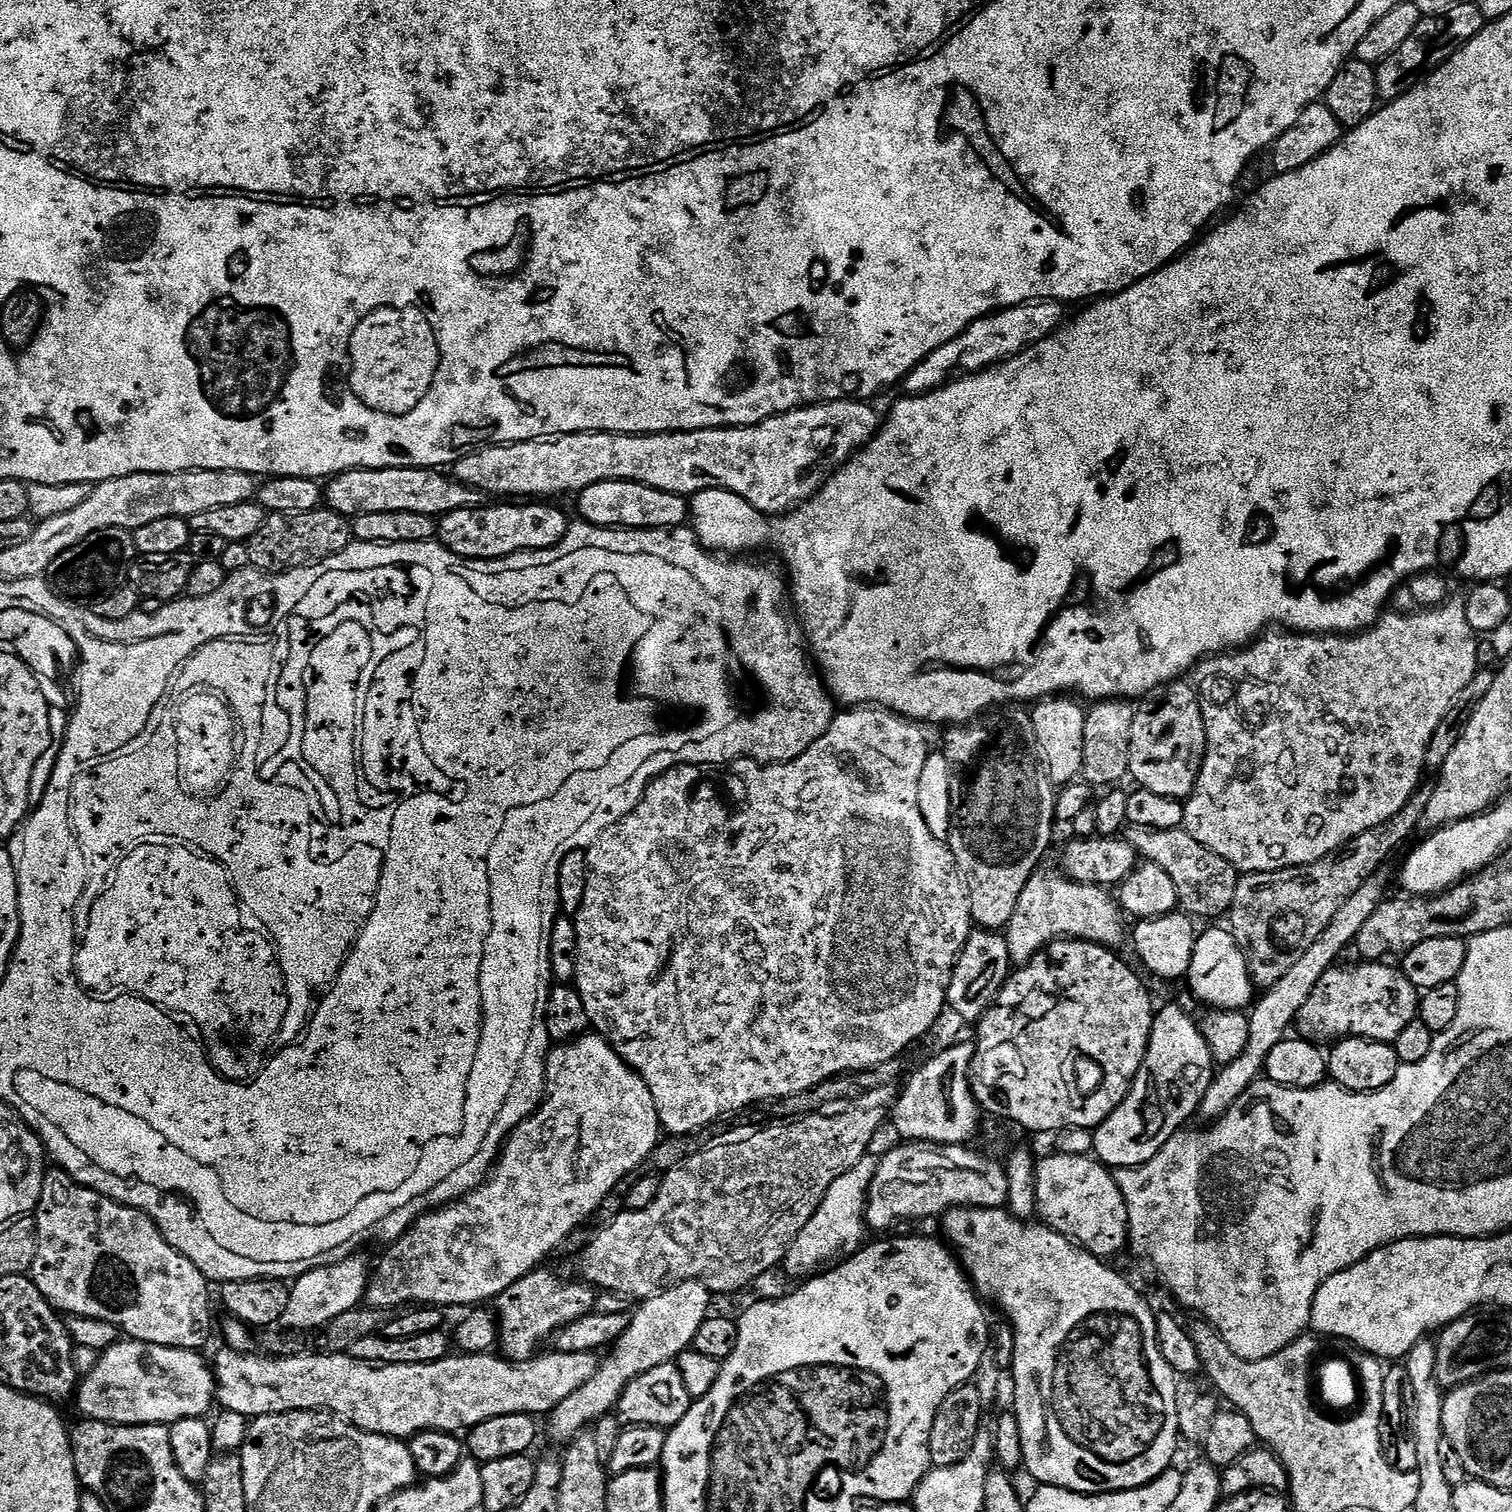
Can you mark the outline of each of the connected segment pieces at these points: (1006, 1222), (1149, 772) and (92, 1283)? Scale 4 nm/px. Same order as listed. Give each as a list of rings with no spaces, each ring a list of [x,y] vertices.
[[[950,1208],[943,1213],[943,1239],[954,1249],[973,1288],[981,1297],[996,1300],[996,1304],[1005,1312],[1007,1323],[1012,1325],[1016,1341],[1014,1342],[1014,1362],[1010,1369],[1012,1392],[1016,1395],[1014,1411],[1018,1418],[1018,1430],[1022,1438],[1023,1467],[1037,1481],[1037,1485],[1053,1484],[1055,1488],[1065,1488],[1071,1492],[1085,1494],[1103,1494],[1106,1492],[1129,1492],[1131,1488],[1140,1488],[1156,1480],[1167,1468],[1173,1467],[1176,1456],[1176,1440],[1181,1439],[1178,1426],[1178,1402],[1176,1401],[1177,1373],[1162,1358],[1158,1350],[1156,1337],[1157,1313],[1115,1272],[1107,1268],[1105,1261],[1092,1256],[1078,1245],[1067,1240],[1043,1222],[1020,1220],[1004,1208]]]
[[[1185,682],[1164,684],[1135,705],[1128,771],[1139,787],[1181,802],[1194,790],[1206,754],[1206,722],[1200,693]]]
[[[63,1170],[45,1171],[44,1192],[40,1195],[40,1203],[36,1206],[34,1219],[36,1222],[36,1237],[38,1238],[38,1254],[32,1263],[30,1278],[38,1286],[38,1290],[52,1304],[53,1308],[61,1314],[68,1316],[85,1316],[86,1318],[102,1318],[102,1322],[110,1322],[120,1328],[125,1337],[133,1340],[141,1340],[147,1344],[157,1344],[167,1348],[186,1348],[189,1350],[203,1349],[203,1344],[212,1336],[212,1300],[208,1297],[210,1281],[204,1277],[202,1270],[190,1262],[158,1230],[158,1226],[146,1215],[139,1212],[137,1208],[131,1208],[125,1204],[119,1204],[109,1196],[98,1194],[90,1190],[84,1184],[77,1184],[67,1172]]]

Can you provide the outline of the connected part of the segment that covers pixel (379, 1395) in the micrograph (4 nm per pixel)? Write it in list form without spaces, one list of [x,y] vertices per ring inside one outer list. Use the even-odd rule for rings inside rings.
[[[223,1350],[214,1360],[216,1399],[221,1409],[249,1418],[273,1416],[287,1412],[331,1412],[364,1432],[379,1436],[411,1438],[420,1432],[463,1433],[490,1418],[506,1414],[547,1414],[554,1411],[558,1402],[570,1398],[574,1390],[586,1386],[600,1369],[601,1357],[596,1352],[566,1354],[555,1350],[537,1354],[531,1360],[513,1362],[496,1354],[466,1356],[449,1354],[445,1360],[429,1364],[368,1364],[356,1360],[351,1354],[343,1356],[282,1356],[263,1360],[257,1354]]]

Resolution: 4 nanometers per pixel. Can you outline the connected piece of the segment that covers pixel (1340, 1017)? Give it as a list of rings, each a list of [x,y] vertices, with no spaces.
[[[1360,962],[1357,968],[1340,968],[1333,966],[1318,978],[1318,986],[1314,986],[1314,994],[1310,994],[1310,1002],[1302,1006],[1296,1015],[1294,1025],[1299,1039],[1308,1040],[1311,1044],[1327,1045],[1329,1042],[1345,1040],[1347,1036],[1361,1036],[1367,1040],[1393,1043],[1412,1020],[1417,1019],[1421,993],[1414,987],[1399,967],[1391,968],[1388,962]]]

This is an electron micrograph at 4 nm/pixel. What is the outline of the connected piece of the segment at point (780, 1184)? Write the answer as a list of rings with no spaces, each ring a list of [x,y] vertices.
[[[872,1088],[869,1092],[867,1089],[856,1099],[845,1103],[842,1110],[833,1111],[831,1114],[815,1112],[813,1116],[794,1120],[790,1124],[775,1124],[769,1128],[759,1129],[754,1134],[754,1138],[750,1138],[750,1142],[738,1142],[738,1146],[714,1146],[710,1150],[694,1154],[682,1166],[663,1173],[658,1198],[654,1198],[654,1202],[650,1202],[650,1206],[646,1206],[646,1210],[638,1210],[637,1212],[621,1210],[596,1237],[593,1235],[589,1239],[584,1251],[578,1256],[580,1268],[584,1271],[583,1283],[591,1284],[601,1293],[615,1293],[632,1302],[646,1301],[652,1296],[656,1296],[670,1287],[678,1286],[687,1280],[698,1281],[712,1294],[736,1292],[739,1288],[754,1283],[759,1276],[766,1275],[775,1264],[776,1267],[783,1265],[788,1247],[794,1242],[794,1238],[798,1238],[798,1234],[802,1234],[802,1226],[806,1226],[806,1222],[810,1222],[810,1218],[814,1218],[822,1198],[826,1198],[826,1190],[830,1190],[830,1186],[834,1186],[834,1182],[838,1182],[838,1178],[842,1178],[842,1174],[846,1174],[846,1170],[854,1170],[854,1166],[858,1166],[858,1162],[862,1162],[862,1158],[869,1155],[871,1148],[868,1147],[871,1146],[876,1131],[889,1119],[897,1095],[897,1089]]]

